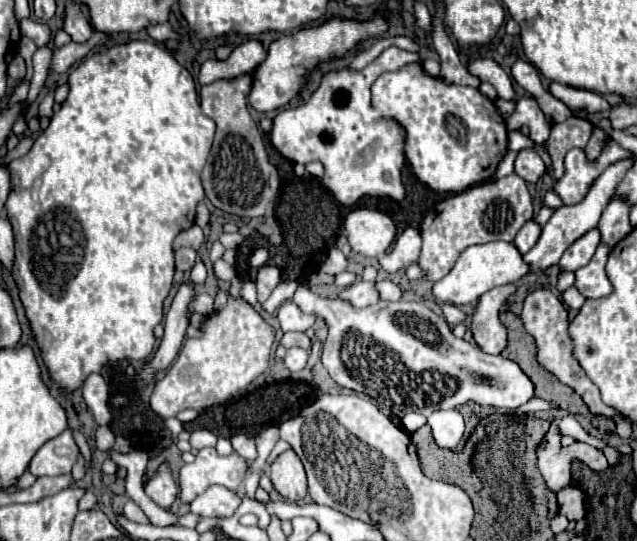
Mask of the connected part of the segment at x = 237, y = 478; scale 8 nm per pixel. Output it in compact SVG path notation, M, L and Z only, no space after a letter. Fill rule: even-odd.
M203 448L191 464L181 468L179 480L179 500L189 504L195 496L203 494L209 486L219 484L229 490L239 490L249 474L251 462L237 452L229 456L219 456L215 448Z

